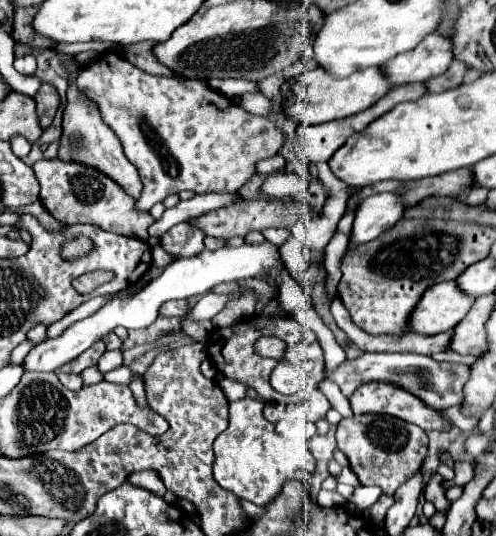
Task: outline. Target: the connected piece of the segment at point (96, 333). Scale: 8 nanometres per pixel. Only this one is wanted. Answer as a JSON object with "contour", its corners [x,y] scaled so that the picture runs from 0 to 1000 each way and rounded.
{"contour":[[[544,450],[492,453],[484,461],[464,461],[464,465],[448,461],[448,465],[435,465],[435,468],[407,468],[403,476],[391,476],[391,479],[355,483],[343,498],[335,498],[335,506],[323,517],[315,517],[282,547],[214,565],[185,591],[141,606],[121,629],[97,632],[85,644],[69,647],[52,662],[48,681],[52,681],[56,692],[113,692],[113,685],[153,670],[177,647],[185,647],[194,636],[210,632],[218,621],[226,621],[242,606],[254,610],[254,614],[294,614],[294,610],[302,610],[319,595],[319,576],[323,576],[327,565],[343,562],[343,558],[379,558],[379,554],[391,554],[391,550],[411,550],[431,532],[444,532],[444,528],[456,528],[456,524],[480,524],[484,517],[540,517],[544,524],[552,524],[560,532],[560,539],[569,543],[569,584],[585,588],[585,591],[601,595],[609,606],[625,610],[641,625],[641,636],[649,644],[649,655],[653,655],[653,666],[657,666],[657,692],[669,696],[669,692],[681,688],[681,681],[698,670],[694,651],[677,640],[669,618],[637,588],[617,543],[585,517],[585,509],[573,498],[573,487],[565,479],[560,461]]]}

